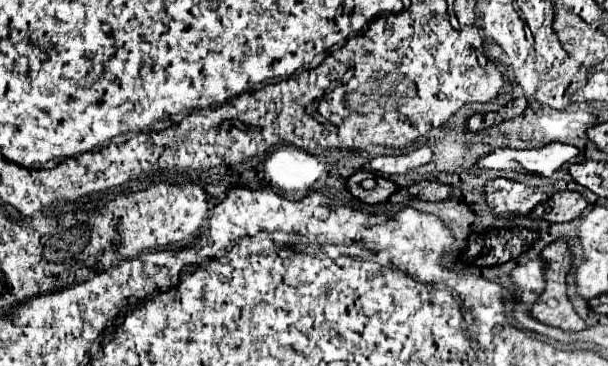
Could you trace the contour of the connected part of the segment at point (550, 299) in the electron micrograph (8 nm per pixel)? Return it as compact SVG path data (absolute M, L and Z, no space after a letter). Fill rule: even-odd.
M564 239L554 241L540 253L540 259L548 263L544 273L546 287L538 301L530 307L530 315L544 325L564 331L582 331L586 323L574 313L574 307L566 297L566 273L572 263L568 257L570 251Z

